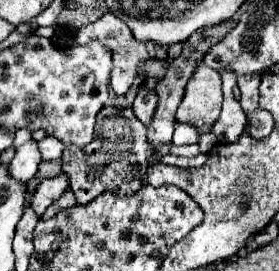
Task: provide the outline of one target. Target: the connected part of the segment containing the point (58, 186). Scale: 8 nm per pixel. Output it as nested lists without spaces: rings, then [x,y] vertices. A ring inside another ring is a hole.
[[[60,174],[56,178],[46,178],[40,182],[40,186],[36,188],[34,196],[32,196],[32,202],[30,202],[30,208],[36,210],[38,218],[44,214],[44,210],[62,196],[62,192],[68,188],[68,178],[66,174]]]

